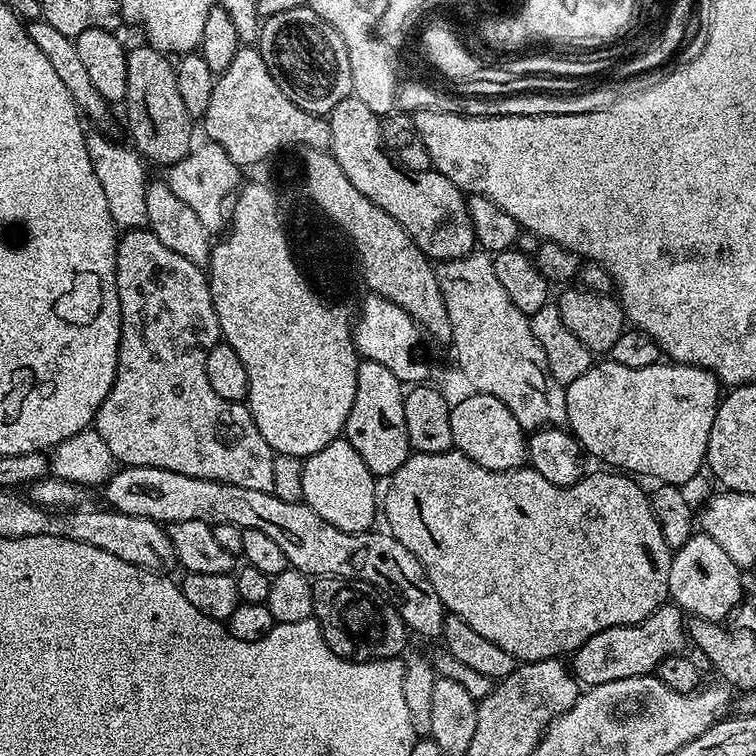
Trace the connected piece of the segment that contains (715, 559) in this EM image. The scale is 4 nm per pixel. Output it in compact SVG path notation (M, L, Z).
M697 531L686 542L686 546L675 549L670 562L668 594L671 603L689 617L698 619L727 621L740 607L745 595L744 584L740 581L742 569L705 532Z

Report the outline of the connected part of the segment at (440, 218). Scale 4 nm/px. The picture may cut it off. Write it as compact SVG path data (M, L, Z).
M355 94L342 98L342 102L338 102L338 106L334 106L334 110L328 113L326 119L330 126L328 148L332 157L338 162L338 166L342 166L346 178L350 178L352 185L365 198L370 198L370 202L374 202L374 206L382 206L382 210L386 210L386 214L390 214L390 218L394 218L394 222L398 222L398 226L402 226L402 230L406 230L406 234L410 234L410 238L416 243L418 250L422 250L424 256L433 262L461 260L463 256L468 255L477 247L465 193L461 192L458 186L454 186L454 182L450 182L450 178L446 178L435 170L410 172L407 168L401 168L388 155L380 133L380 117L374 110L370 110L370 106L366 106L366 102L362 102Z

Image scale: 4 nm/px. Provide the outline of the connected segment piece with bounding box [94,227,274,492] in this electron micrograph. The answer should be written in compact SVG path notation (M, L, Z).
M147 227L129 228L116 241L116 285L120 299L118 370L114 378L114 386L110 386L110 394L106 394L106 402L102 402L94 421L96 433L102 438L102 442L106 442L106 446L110 446L110 454L121 465L130 468L150 466L162 470L174 470L178 474L190 474L190 478L217 480L234 486L246 486L246 490L272 492L274 490L274 453L266 442L266 438L262 438L262 430L258 430L252 411L248 409L247 403L227 400L219 396L214 386L210 386L210 378L206 378L208 351L215 344L221 343L222 337L218 314L214 310L212 301L212 291L208 289L208 276L205 269L201 265L190 262L190 258L182 258L182 254L174 254L170 246L162 246L162 242L158 242L158 238Z

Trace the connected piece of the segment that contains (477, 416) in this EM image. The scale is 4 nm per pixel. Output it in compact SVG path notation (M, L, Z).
M473 391L472 396L464 396L451 405L450 434L455 451L466 454L478 466L491 472L505 472L525 467L528 458L526 429L518 426L518 418L490 394Z

